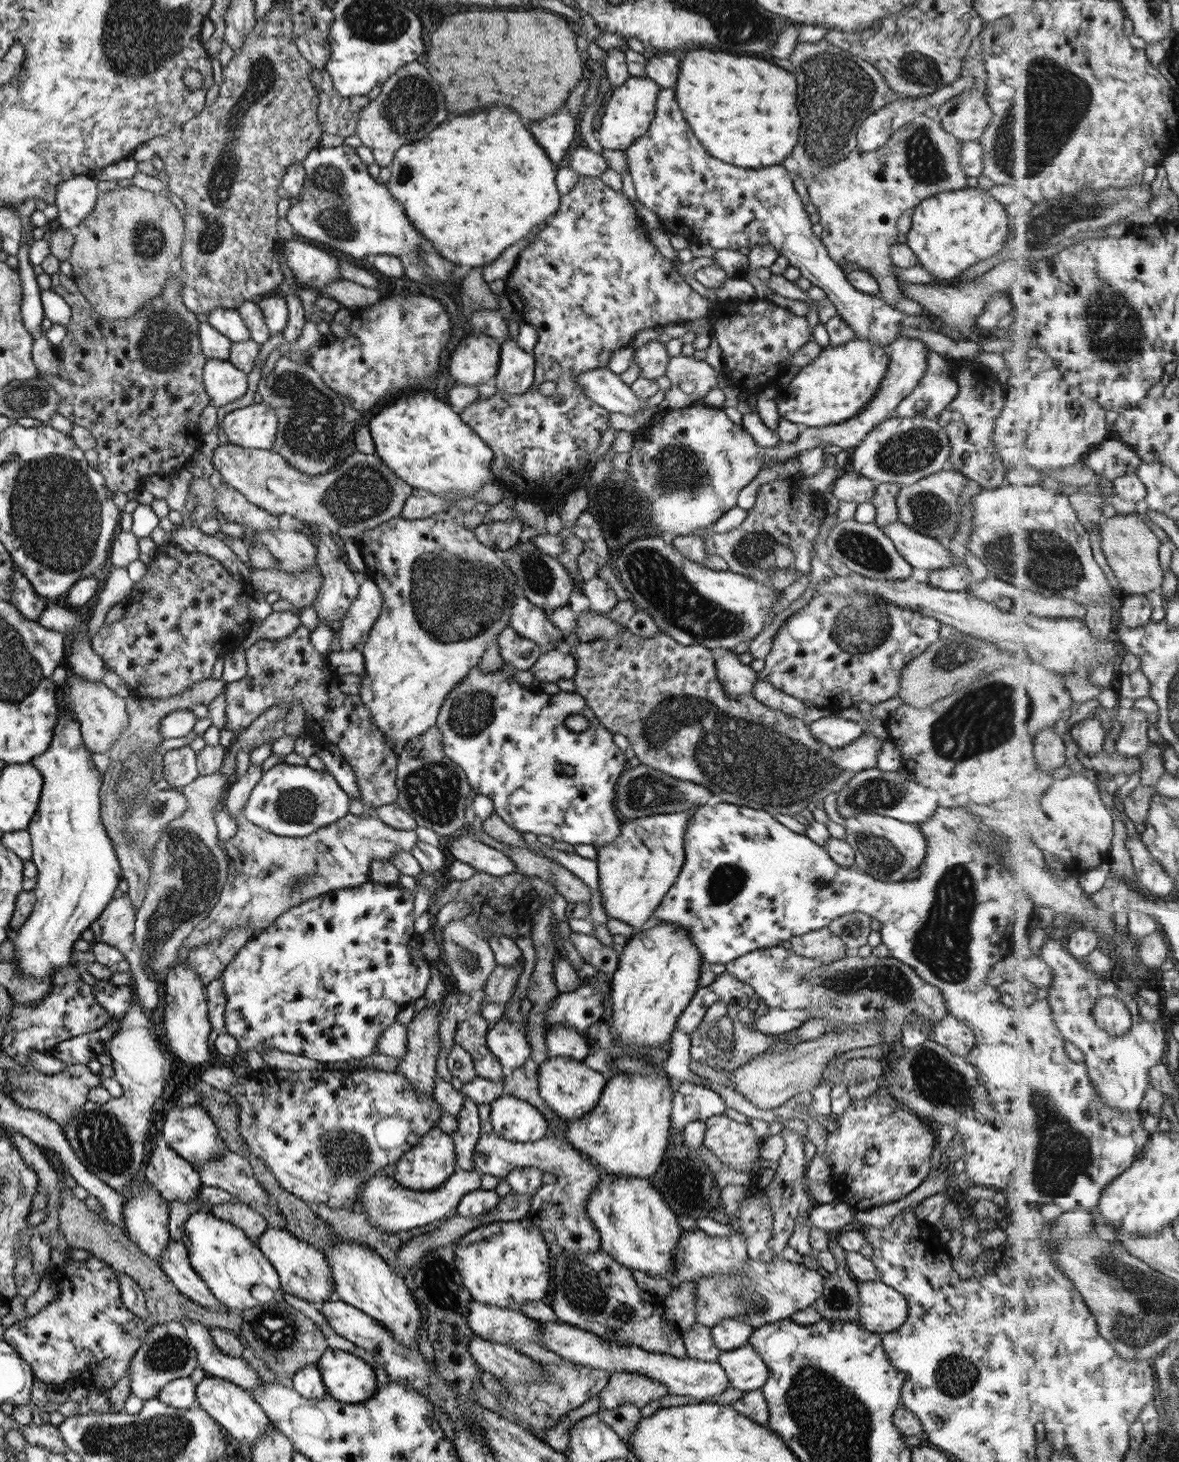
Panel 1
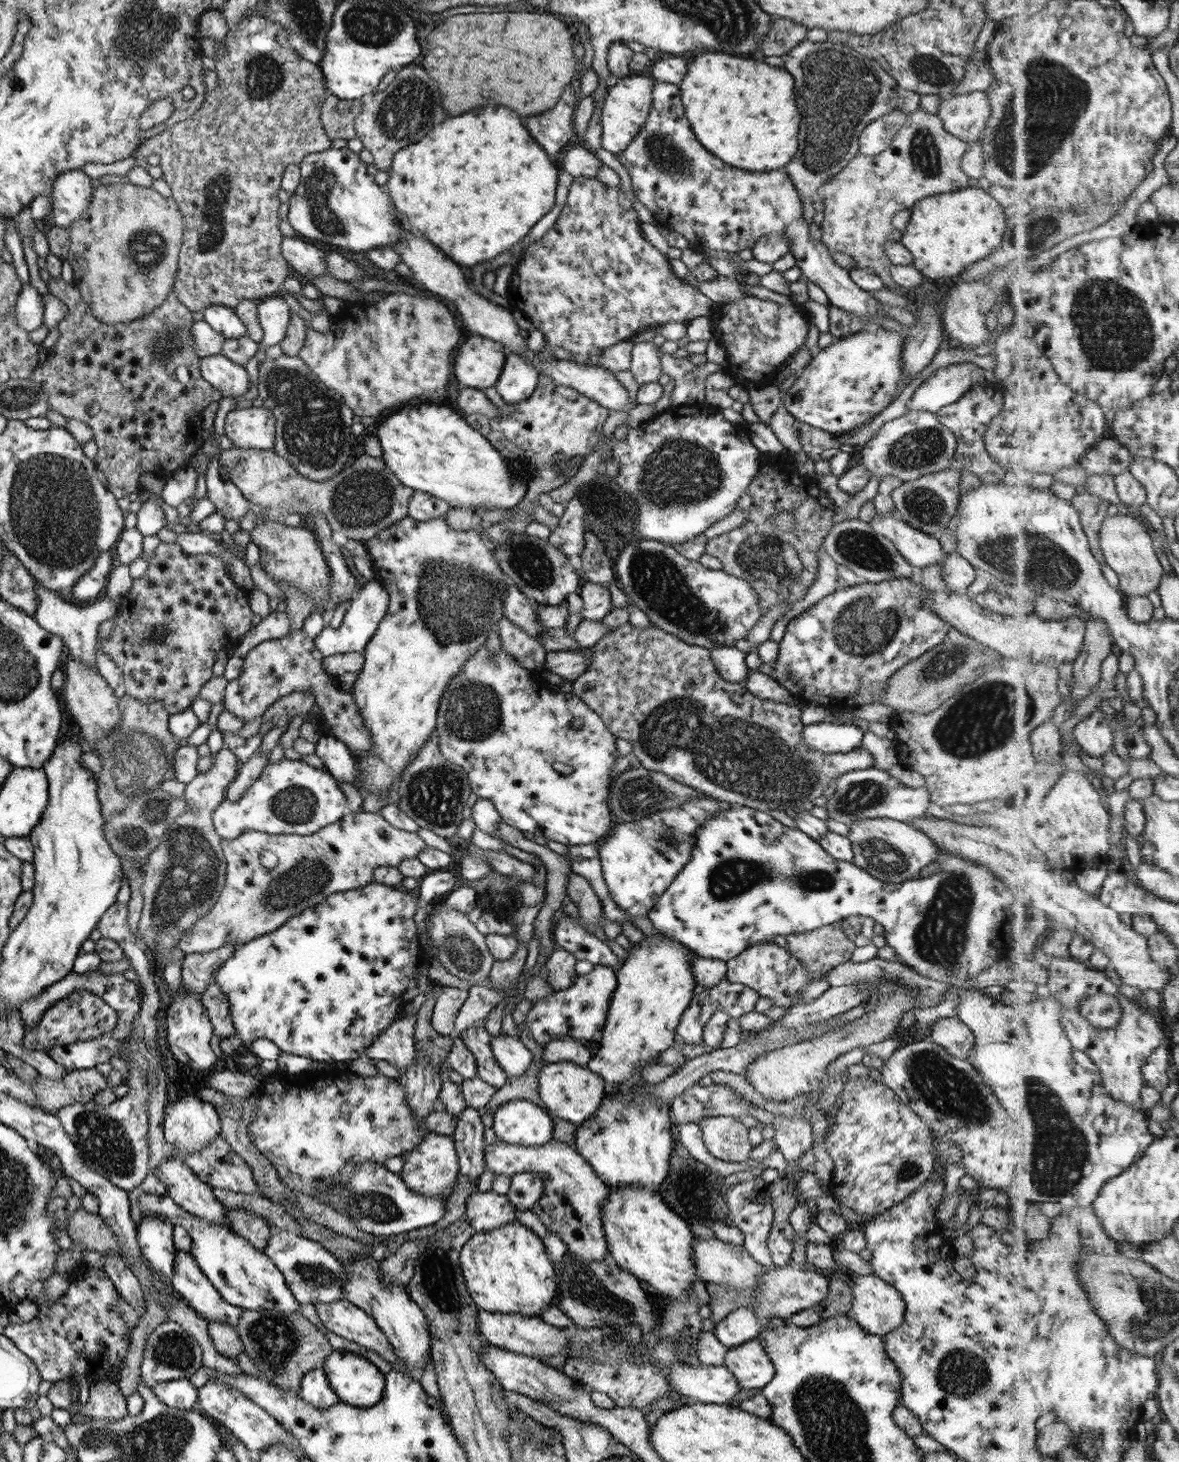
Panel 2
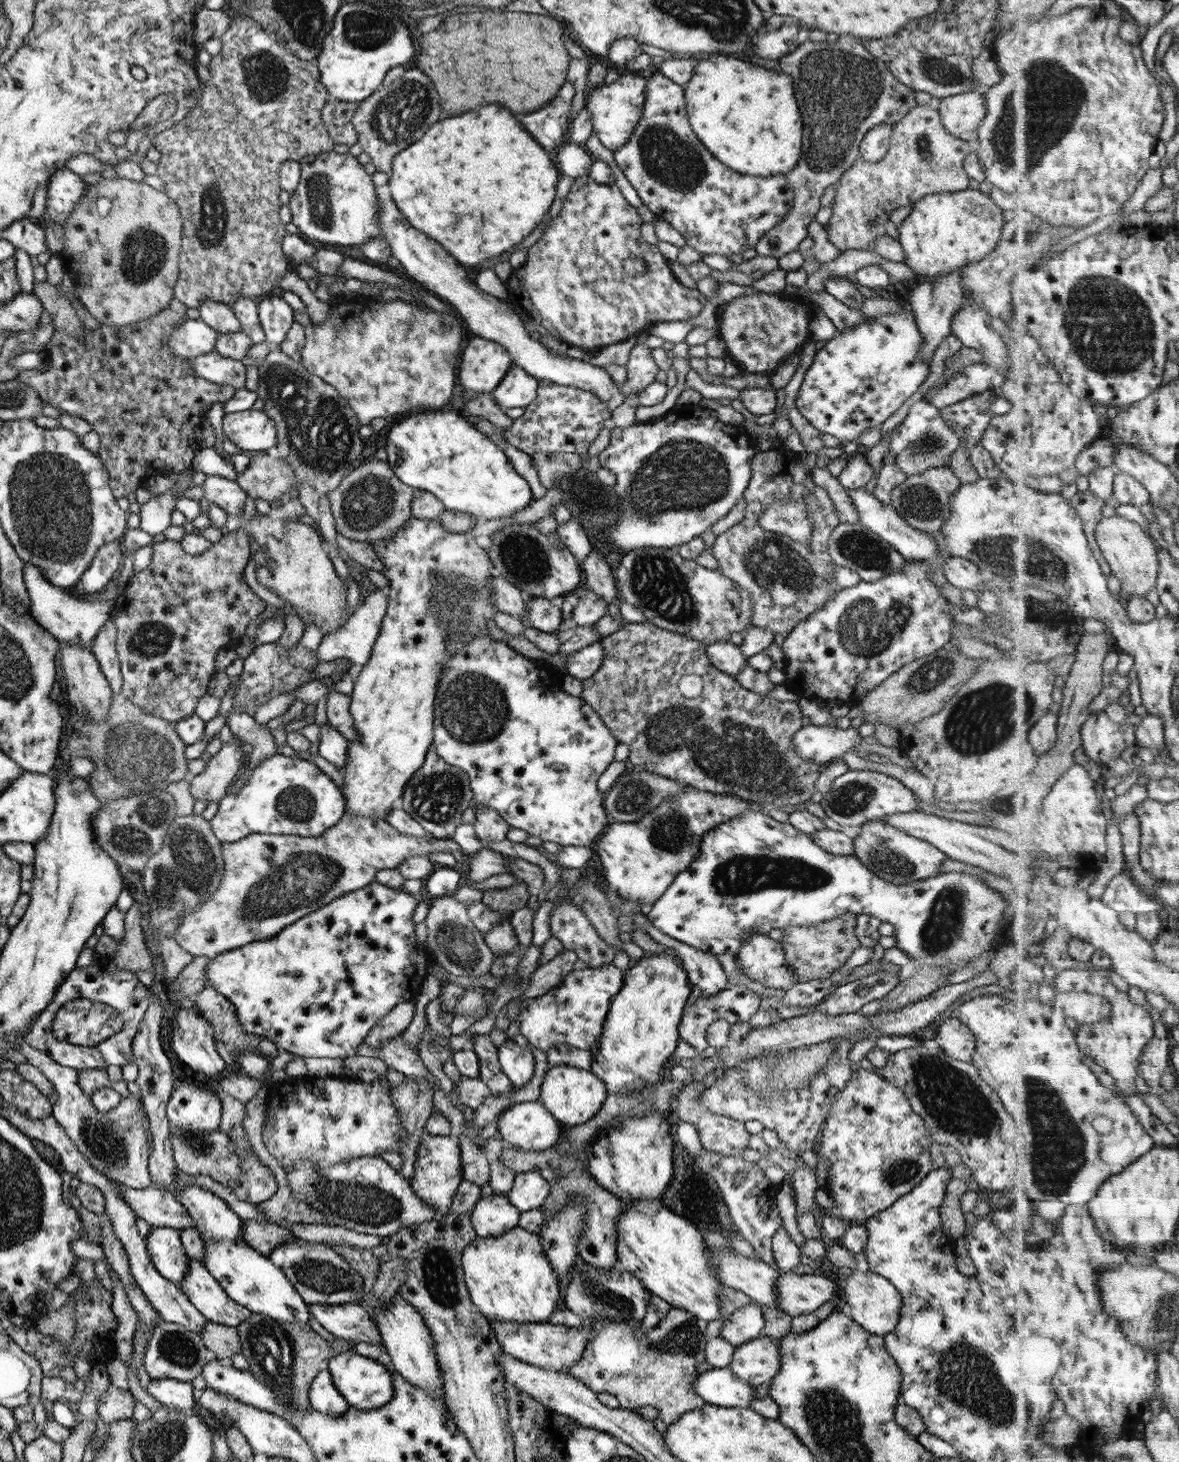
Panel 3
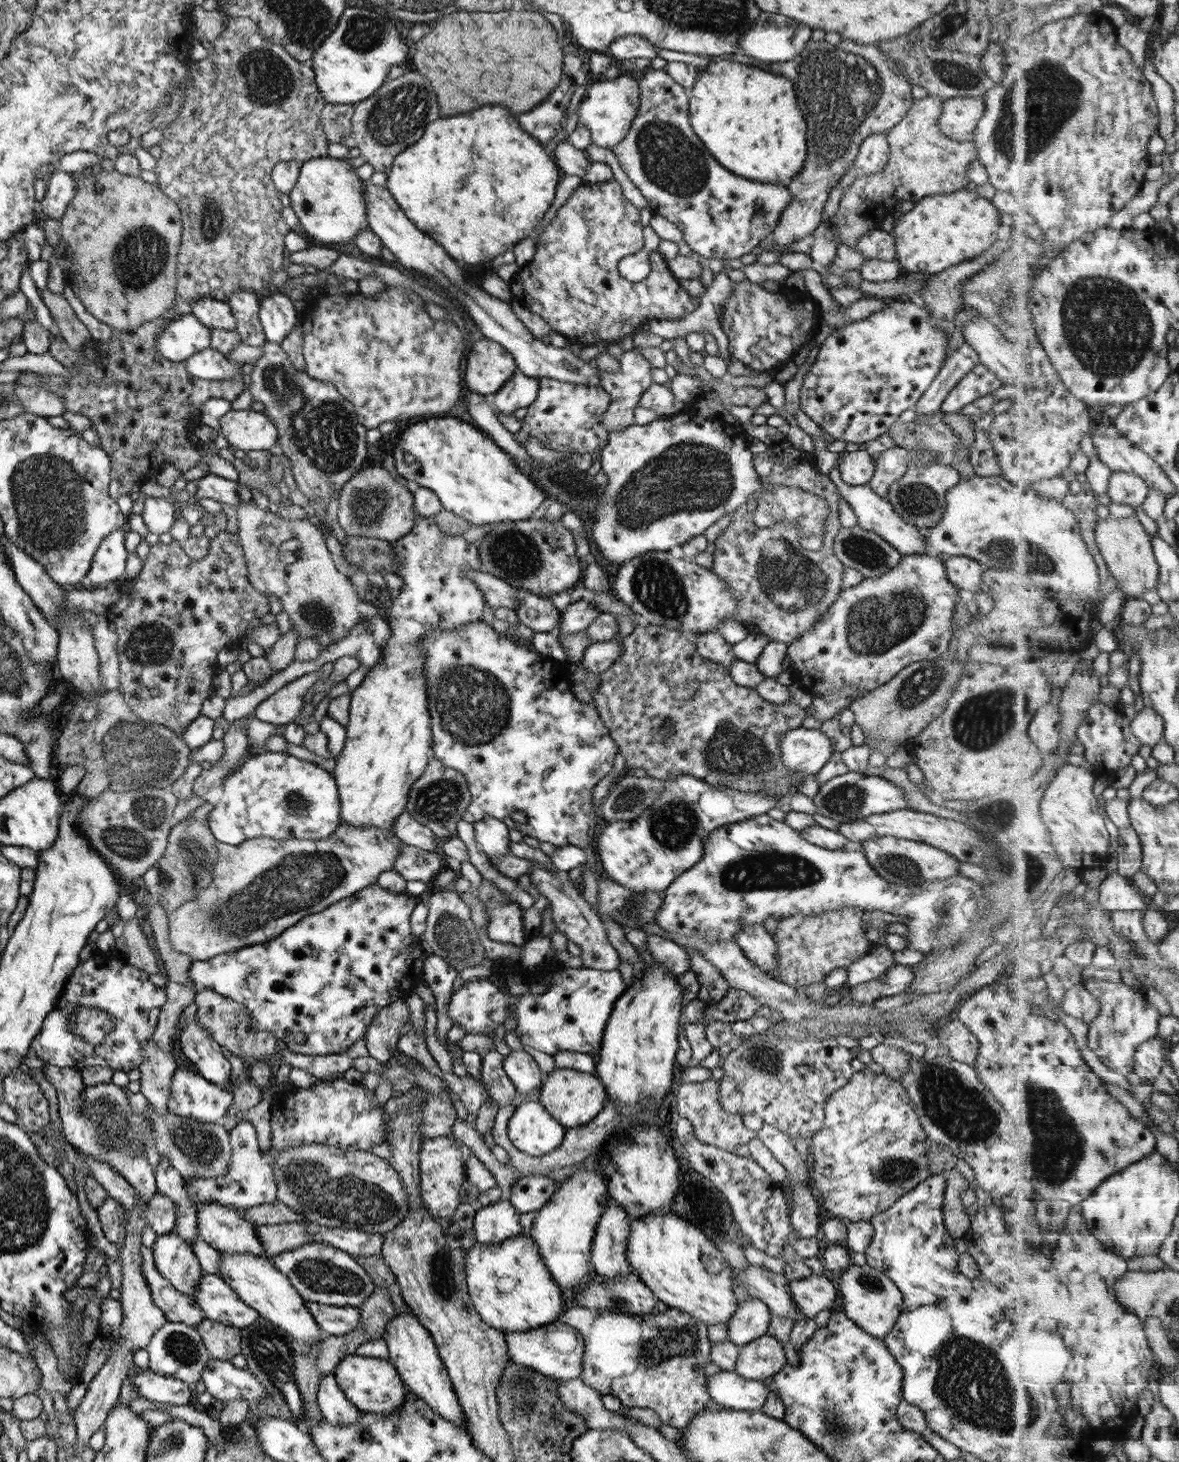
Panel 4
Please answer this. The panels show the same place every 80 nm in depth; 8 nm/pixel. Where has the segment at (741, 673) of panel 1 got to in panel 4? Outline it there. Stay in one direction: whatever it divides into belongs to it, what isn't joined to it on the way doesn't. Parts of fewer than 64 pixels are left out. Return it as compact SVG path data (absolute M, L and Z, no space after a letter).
M715 632L701 633L701 635L689 635L695 644L696 652L703 658L719 664L727 670L731 667L731 663L735 661L735 657L731 652L731 644L727 644L719 634Z

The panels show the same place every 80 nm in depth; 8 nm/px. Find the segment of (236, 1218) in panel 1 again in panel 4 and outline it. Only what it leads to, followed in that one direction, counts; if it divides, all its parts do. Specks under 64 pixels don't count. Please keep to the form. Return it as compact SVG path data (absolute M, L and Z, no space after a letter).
M287 1222L275 1225L254 1226L255 1236L264 1250L264 1256L274 1257L280 1252L291 1250L312 1240L305 1232L306 1222Z

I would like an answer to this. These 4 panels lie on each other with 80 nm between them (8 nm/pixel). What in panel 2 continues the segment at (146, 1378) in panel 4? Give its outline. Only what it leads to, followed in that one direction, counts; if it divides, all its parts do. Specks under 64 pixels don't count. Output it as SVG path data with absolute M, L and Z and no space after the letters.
M189 1379L157 1382L151 1391L165 1406L188 1411L196 1407L196 1388Z

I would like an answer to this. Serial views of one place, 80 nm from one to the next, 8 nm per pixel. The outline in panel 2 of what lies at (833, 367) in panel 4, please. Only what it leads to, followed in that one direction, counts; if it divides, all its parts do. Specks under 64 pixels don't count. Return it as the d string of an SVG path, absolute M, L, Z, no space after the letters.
M902 325L904 332L889 331L876 328L875 331L865 329L848 334L847 336L833 338L830 345L820 348L807 363L781 398L783 409L795 420L815 427L816 429L839 436L846 430L858 427L871 420L897 399L901 390L909 383L908 378L902 374L900 367L900 350L908 329Z

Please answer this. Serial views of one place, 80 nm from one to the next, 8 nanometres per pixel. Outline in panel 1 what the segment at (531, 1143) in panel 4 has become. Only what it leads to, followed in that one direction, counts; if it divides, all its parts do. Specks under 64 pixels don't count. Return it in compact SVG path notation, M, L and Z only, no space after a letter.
M499 1096L490 1104L489 1123L492 1132L509 1142L537 1142L548 1136L547 1122L525 1100Z

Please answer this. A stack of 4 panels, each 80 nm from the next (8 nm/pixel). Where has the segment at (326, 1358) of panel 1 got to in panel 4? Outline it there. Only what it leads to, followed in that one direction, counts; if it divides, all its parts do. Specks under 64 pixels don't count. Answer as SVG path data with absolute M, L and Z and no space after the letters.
M343 1356L334 1368L336 1385L341 1389L345 1398L360 1411L388 1415L396 1413L400 1402L408 1388L399 1378L395 1367L388 1361L363 1356Z

